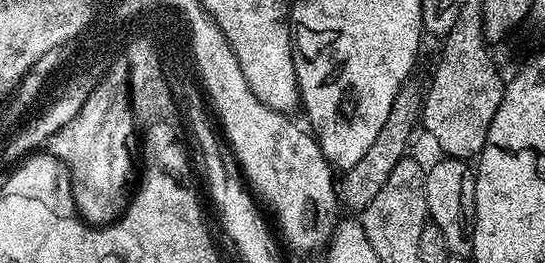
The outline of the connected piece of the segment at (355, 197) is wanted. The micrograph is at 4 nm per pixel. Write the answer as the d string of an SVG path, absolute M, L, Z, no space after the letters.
M406 83L395 96L394 104L390 107L389 118L386 119L385 126L378 131L378 136L374 139L374 144L362 155L362 159L354 167L345 170L344 176L340 181L339 196L341 204L348 210L356 209L362 211L378 195L383 184L394 171L394 167L407 154L408 141L412 131L419 124L423 114L423 92L413 83Z

